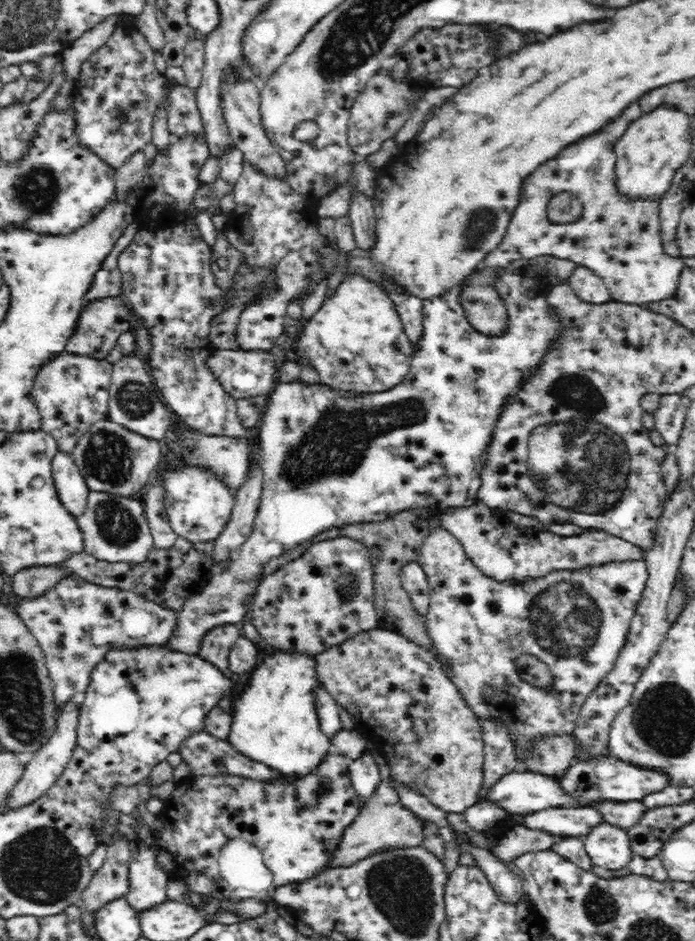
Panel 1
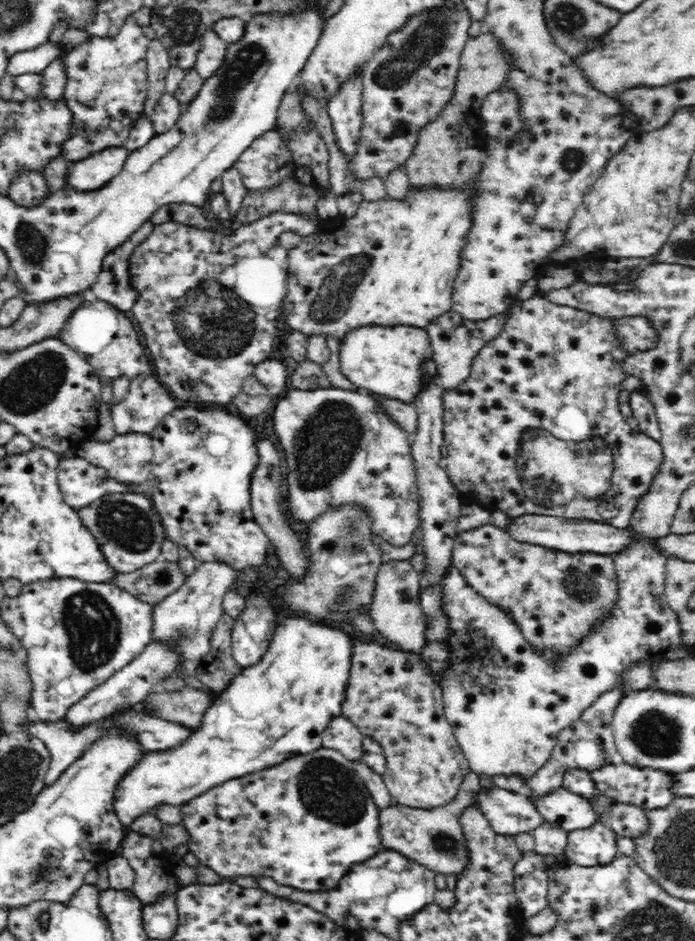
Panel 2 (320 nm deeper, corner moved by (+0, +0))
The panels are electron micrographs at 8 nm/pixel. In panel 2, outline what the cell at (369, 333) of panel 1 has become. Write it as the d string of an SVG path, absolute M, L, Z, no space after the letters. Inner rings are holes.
M366 323L351 329L339 340L338 358L342 374L359 390L410 403L421 385L419 364L432 357L430 337L427 336L425 328L400 323Z

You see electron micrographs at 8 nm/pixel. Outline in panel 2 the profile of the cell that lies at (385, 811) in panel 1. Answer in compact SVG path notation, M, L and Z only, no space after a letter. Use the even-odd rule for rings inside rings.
M468 772L457 796L452 802L440 808L430 810L412 808L393 801L389 805L377 807L379 825L379 842L384 850L394 850L418 864L428 867L435 873L448 876L458 874L467 863L466 840L460 826L461 810L476 800L483 789L478 775Z

